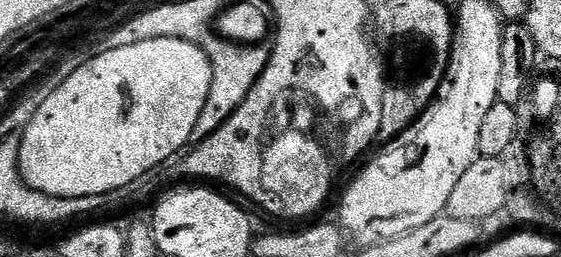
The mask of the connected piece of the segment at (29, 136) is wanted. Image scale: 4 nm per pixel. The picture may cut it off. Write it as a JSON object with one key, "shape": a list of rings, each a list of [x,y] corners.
{"shape":[[[180,38],[141,40],[141,44],[129,44],[125,48],[108,48],[101,55],[88,57],[81,62],[67,80],[59,82],[55,89],[48,93],[45,104],[41,104],[37,108],[37,112],[21,131],[17,167],[19,177],[23,185],[28,186],[30,190],[36,190],[50,198],[88,198],[89,196],[114,194],[117,190],[126,190],[129,184],[133,184],[133,180],[137,180],[150,169],[157,168],[163,160],[167,160],[187,142],[192,141],[191,133],[203,111],[210,87],[211,64],[206,53],[198,46],[194,46],[192,42],[185,42]]]}

